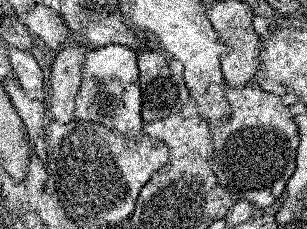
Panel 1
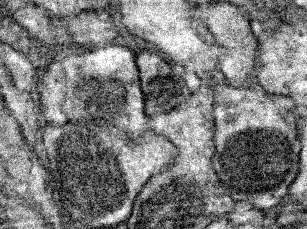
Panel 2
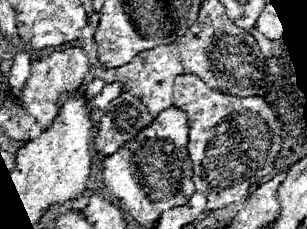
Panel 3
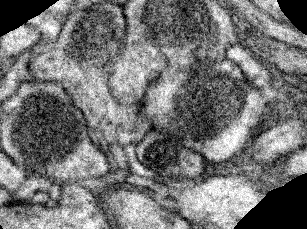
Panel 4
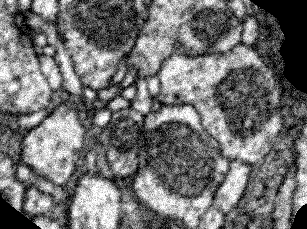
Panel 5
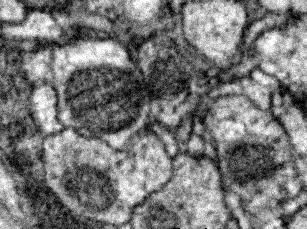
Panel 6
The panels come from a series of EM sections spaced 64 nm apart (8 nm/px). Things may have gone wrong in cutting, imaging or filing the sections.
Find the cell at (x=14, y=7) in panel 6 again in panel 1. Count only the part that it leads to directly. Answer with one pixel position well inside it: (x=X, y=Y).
(x=43, y=21)

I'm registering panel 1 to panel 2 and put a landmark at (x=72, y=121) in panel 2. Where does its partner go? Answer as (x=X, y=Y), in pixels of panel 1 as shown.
(x=73, y=123)

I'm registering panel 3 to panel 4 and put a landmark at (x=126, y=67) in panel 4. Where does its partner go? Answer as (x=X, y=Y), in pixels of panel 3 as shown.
(x=203, y=90)

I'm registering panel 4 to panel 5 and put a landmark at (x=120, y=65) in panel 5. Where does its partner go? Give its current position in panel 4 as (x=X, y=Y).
(x=93, y=137)

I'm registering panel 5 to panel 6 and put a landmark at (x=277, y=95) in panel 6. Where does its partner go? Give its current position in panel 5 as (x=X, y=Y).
(x=46, y=55)

